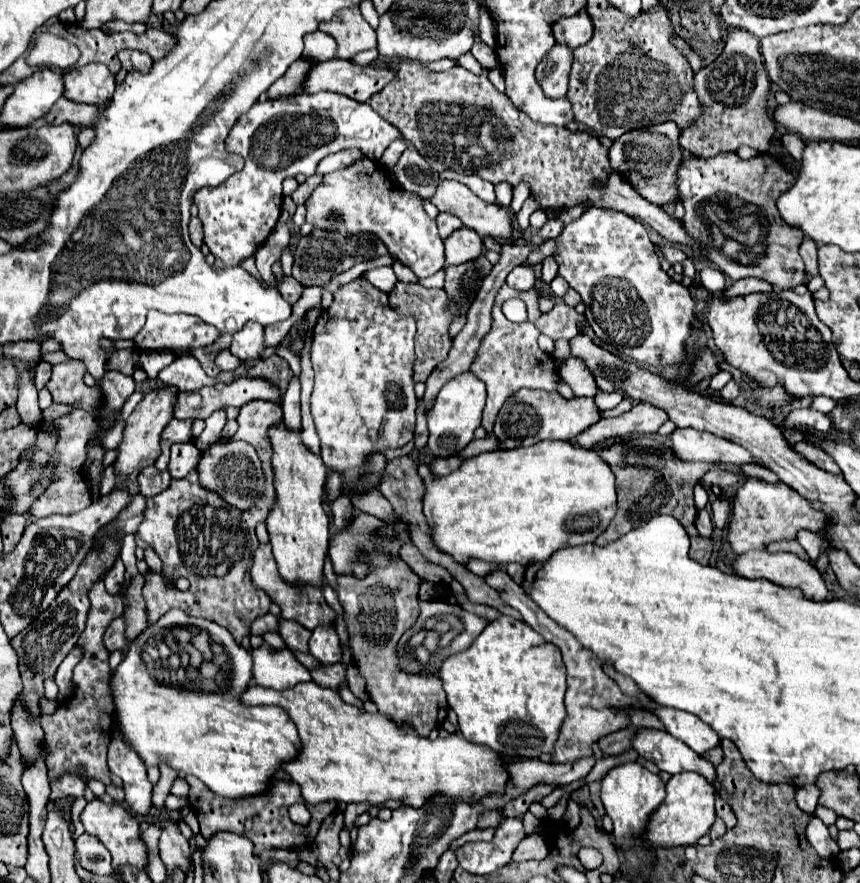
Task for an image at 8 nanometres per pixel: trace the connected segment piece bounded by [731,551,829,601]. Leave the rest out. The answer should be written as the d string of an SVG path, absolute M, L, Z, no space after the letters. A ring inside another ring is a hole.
M767 551L741 553L741 555L737 555L735 561L731 561L731 567L737 575L747 577L747 579L767 579L767 581L787 587L787 589L799 589L807 599L813 599L813 601L825 601L829 597L823 575L809 561L803 561L793 553L775 553L775 555L771 555Z

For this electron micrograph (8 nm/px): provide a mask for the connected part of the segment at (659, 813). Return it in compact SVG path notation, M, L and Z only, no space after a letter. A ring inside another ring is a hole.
M679 773L669 779L665 791L665 801L655 809L655 813L651 813L641 839L651 849L697 843L697 839L705 835L715 821L715 787L697 773Z

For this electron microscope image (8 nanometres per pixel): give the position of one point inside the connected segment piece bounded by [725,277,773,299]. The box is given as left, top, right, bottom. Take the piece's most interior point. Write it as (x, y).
(750, 285)

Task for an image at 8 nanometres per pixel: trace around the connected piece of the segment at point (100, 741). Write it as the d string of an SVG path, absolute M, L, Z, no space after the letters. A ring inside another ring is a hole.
M99 581L91 591L91 611L87 617L87 627L79 637L79 645L83 647L83 659L73 671L73 683L75 683L75 695L69 705L59 705L52 715L40 717L43 733L47 739L47 769L49 769L49 781L59 779L65 771L77 771L79 765L85 767L83 781L89 781L91 777L101 779L105 785L111 785L109 779L109 767L107 767L107 745L111 741L111 669L109 669L109 653L103 647L103 631L107 625L121 617L123 613L123 599L121 595L111 597L103 583Z

